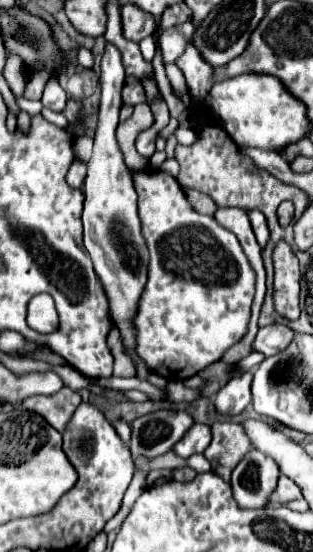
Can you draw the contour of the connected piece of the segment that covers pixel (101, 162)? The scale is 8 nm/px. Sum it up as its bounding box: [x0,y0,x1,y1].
[82,44,150,380]

